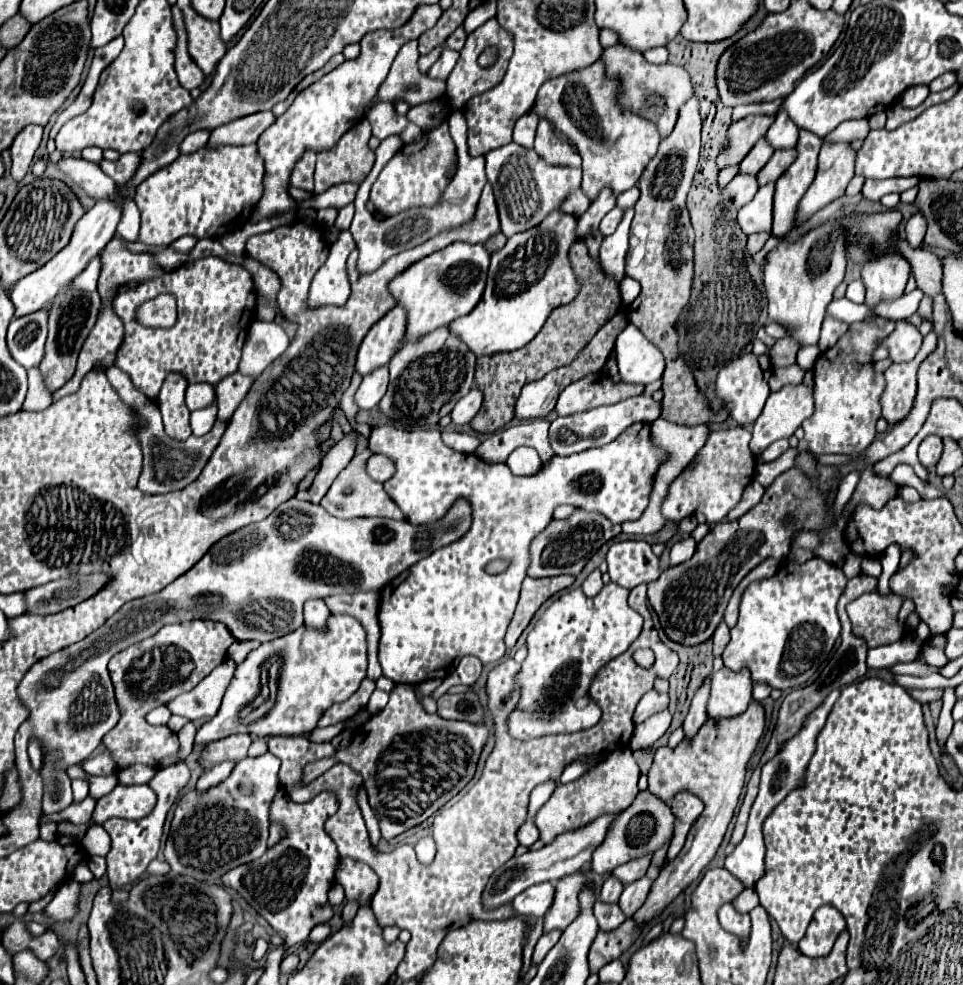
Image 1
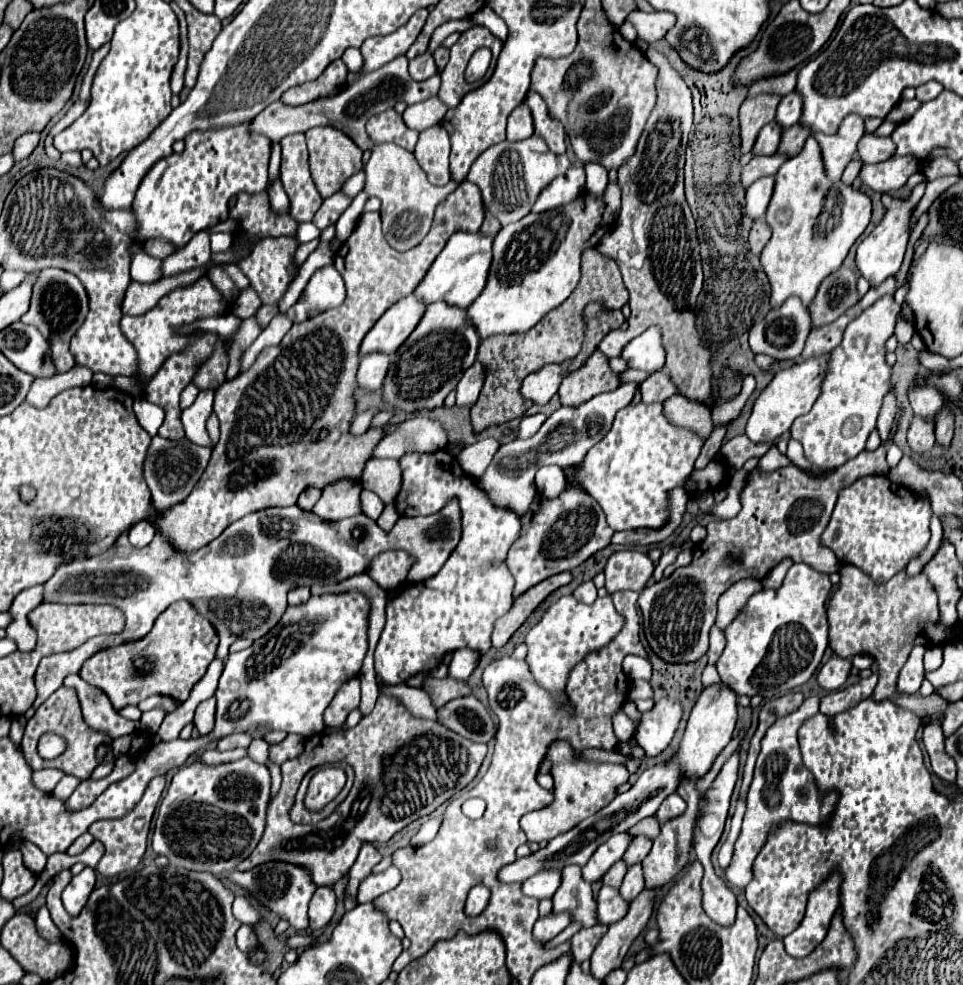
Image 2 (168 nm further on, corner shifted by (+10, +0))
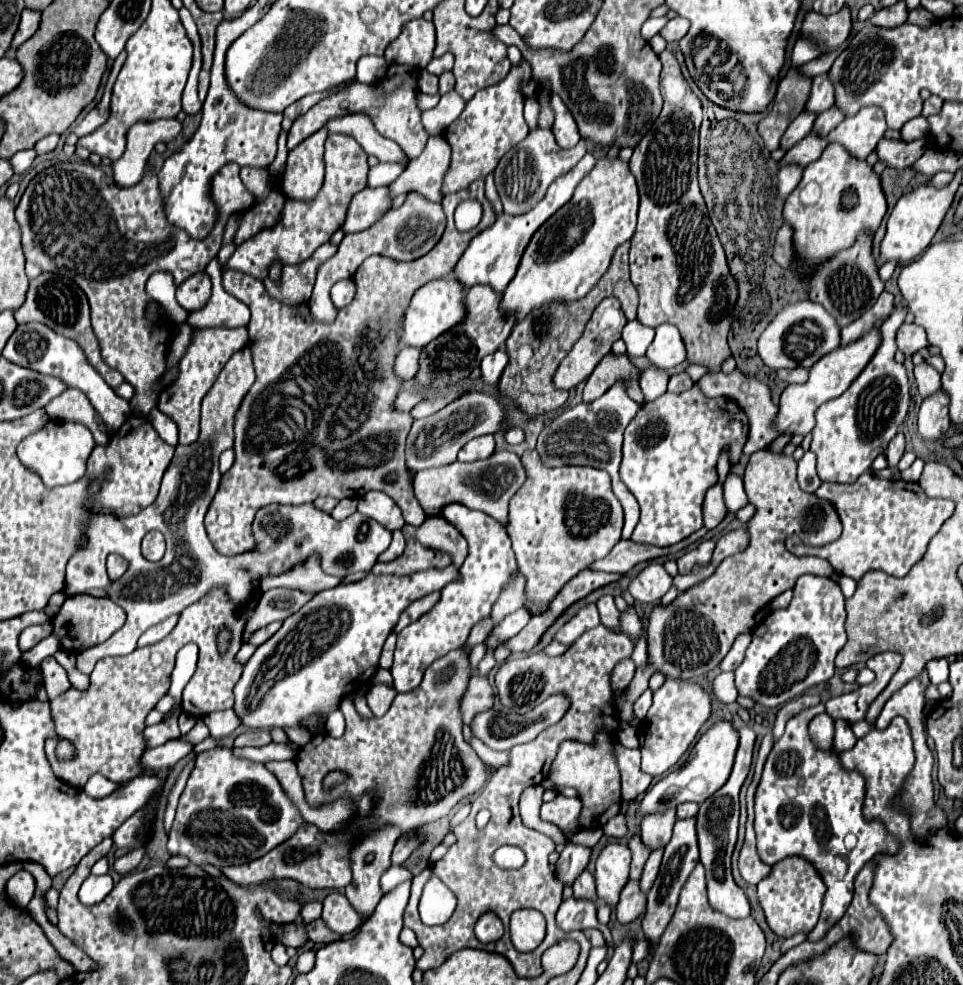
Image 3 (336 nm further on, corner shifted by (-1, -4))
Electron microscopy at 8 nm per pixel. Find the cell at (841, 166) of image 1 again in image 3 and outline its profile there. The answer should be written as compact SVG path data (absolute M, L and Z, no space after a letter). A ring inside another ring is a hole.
M876 106L860 108L852 118L846 118L828 134L828 142L842 144L848 154L856 160L866 160L866 156L876 148L878 140L886 132L884 112Z

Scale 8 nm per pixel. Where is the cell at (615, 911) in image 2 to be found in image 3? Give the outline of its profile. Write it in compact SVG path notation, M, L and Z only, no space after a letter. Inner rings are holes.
M628 882L620 892L620 902L616 906L616 916L620 924L636 920L646 910L646 894L640 890L638 882Z

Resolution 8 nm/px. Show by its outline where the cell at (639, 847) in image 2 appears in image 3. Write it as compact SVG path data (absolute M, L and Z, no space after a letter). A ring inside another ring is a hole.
M668 810L664 814L650 814L640 824L642 842L650 850L664 848L672 838L672 826L676 822L676 810Z

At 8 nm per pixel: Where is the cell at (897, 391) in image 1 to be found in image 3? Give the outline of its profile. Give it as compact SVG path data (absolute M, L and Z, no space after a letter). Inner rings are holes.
M898 432L898 434L892 438L892 442L888 444L888 448L886 448L888 466L896 466L896 464L898 464L898 460L900 460L900 458L902 458L902 454L904 454L904 444L906 444L904 434L902 434L902 432Z

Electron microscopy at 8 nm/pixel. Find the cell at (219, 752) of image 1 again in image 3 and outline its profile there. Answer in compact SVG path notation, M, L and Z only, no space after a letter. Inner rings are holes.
M248 730L234 740L234 746L264 746L270 742L272 738L268 730Z

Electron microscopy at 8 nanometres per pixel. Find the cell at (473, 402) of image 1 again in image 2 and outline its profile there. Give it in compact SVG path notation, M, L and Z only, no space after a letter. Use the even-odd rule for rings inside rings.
M475 362L457 384L457 404L459 406L475 404L483 388L483 382L485 382L485 366L481 362Z

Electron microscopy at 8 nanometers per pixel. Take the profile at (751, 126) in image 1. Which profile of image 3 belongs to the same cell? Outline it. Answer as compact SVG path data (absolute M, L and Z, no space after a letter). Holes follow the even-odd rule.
M794 68L788 70L784 80L778 84L778 92L774 96L772 108L758 124L758 134L764 140L764 146L768 150L776 150L778 142L788 128L788 124L804 112L804 102L808 100L808 86L810 78L804 78L802 74L796 74ZM794 78L794 82L792 82ZM794 84L794 86L792 86Z

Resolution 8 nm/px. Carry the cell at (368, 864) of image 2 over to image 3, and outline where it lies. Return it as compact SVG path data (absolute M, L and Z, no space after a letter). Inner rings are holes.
M416 838L398 840L394 850L392 850L392 864L402 864L418 844L420 844L420 840L416 840Z

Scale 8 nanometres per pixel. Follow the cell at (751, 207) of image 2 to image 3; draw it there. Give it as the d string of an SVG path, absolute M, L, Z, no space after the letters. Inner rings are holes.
M784 166L780 172L778 172L778 196L786 200L786 196L798 186L800 182L800 174L802 174L802 168L800 166Z

